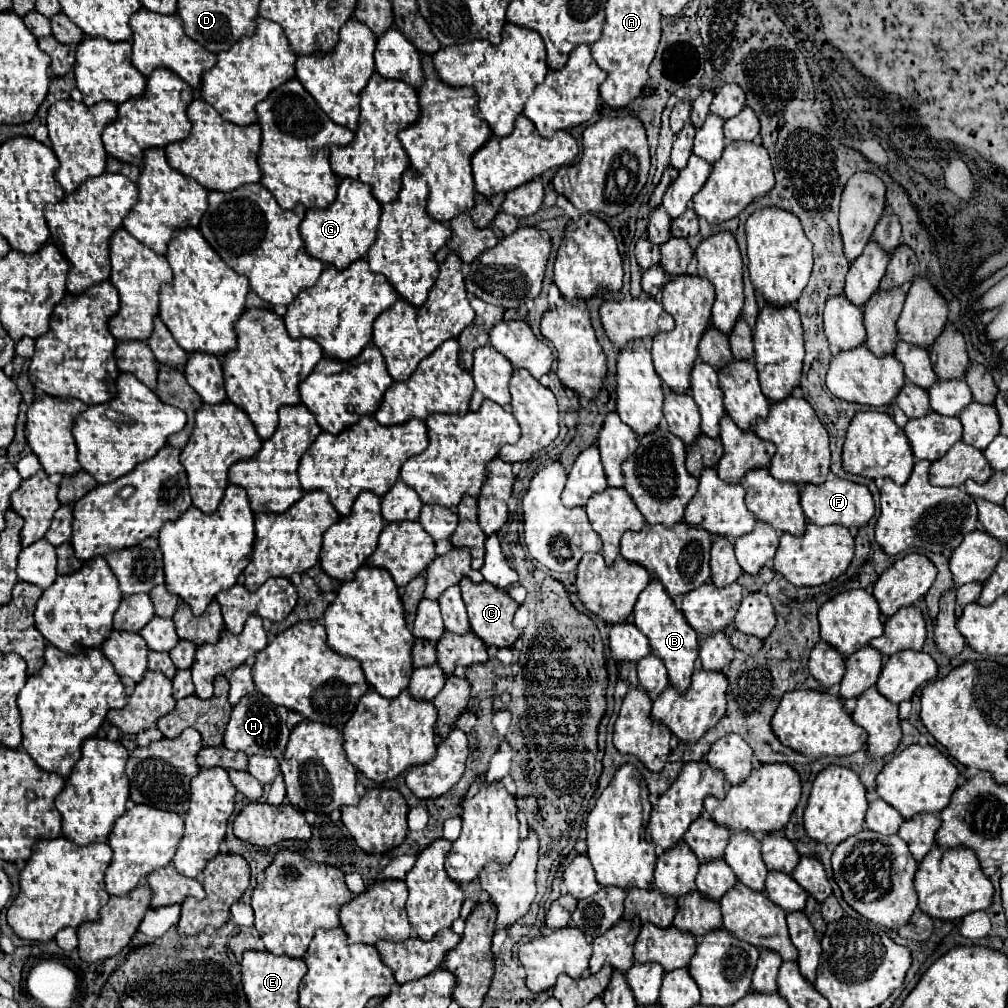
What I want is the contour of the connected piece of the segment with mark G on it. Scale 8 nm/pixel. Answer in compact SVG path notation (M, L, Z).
M342 179L338 185L336 201L328 209L306 211L306 217L300 225L300 235L306 243L306 251L316 259L334 265L336 269L346 269L350 263L362 259L374 245L380 213L382 207L372 197L368 185L360 185L360 181L352 179Z

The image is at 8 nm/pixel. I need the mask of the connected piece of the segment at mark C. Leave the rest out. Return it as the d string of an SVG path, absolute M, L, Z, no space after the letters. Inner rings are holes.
M464 577L464 581L460 581L460 591L462 591L462 599L464 599L466 609L468 609L472 633L478 635L488 647L496 647L496 649L514 647L514 643L520 639L520 631L512 625L518 603L508 593L500 591L498 587L486 583L486 581L476 585L468 577Z

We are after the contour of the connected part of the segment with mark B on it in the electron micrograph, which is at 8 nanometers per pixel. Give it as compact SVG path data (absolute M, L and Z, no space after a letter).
M650 581L650 585L640 593L636 605L634 605L634 625L648 637L652 653L664 661L668 669L670 685L678 693L686 693L690 687L690 677L696 669L698 659L698 635L696 631L684 621L684 615L676 609L674 601L664 593L664 587L660 581Z

